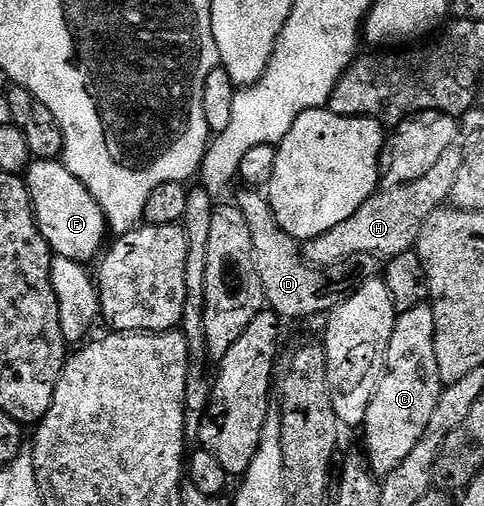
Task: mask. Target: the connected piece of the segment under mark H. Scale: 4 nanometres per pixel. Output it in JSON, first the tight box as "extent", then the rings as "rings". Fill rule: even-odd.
{"extent":[302,144,465,268],"rings":[[[457,144],[446,148],[438,159],[438,164],[413,182],[392,184],[389,190],[377,189],[371,198],[350,216],[350,220],[342,220],[338,228],[330,228],[330,232],[322,232],[322,236],[314,236],[303,243],[302,253],[309,266],[327,268],[336,266],[342,260],[359,254],[374,254],[387,260],[402,252],[413,249],[418,240],[418,232],[422,232],[422,224],[430,220],[434,211],[441,209],[451,199],[454,180],[458,180],[458,172],[464,163],[465,147]]]}

